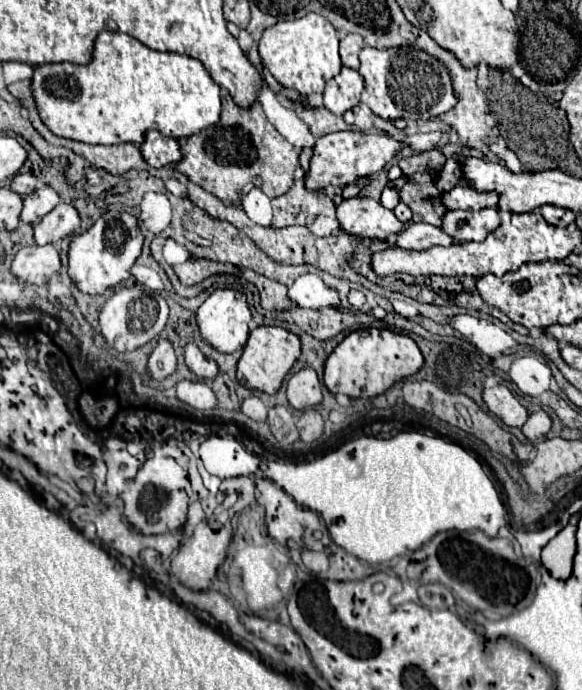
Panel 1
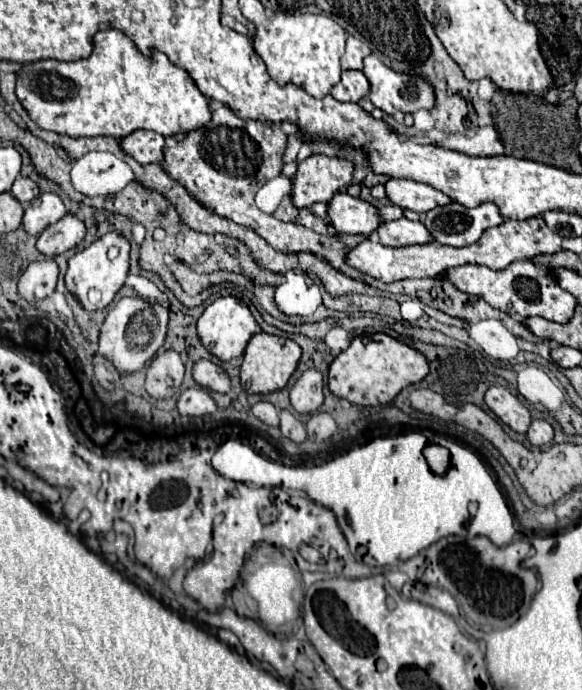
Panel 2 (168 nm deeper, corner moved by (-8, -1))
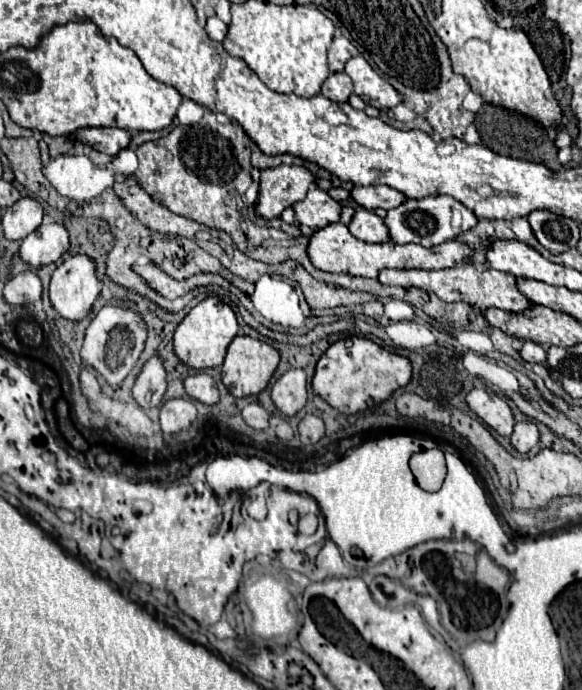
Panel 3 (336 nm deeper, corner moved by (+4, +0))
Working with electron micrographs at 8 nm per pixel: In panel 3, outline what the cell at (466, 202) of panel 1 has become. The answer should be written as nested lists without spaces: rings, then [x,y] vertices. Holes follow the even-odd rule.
[[[354,186],[350,196],[354,198],[356,204],[360,204],[366,210],[376,210],[376,208],[390,210],[406,200],[404,194],[392,190],[390,186]]]

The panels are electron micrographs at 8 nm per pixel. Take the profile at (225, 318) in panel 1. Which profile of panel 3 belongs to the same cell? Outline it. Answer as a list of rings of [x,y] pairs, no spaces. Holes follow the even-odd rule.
[[[206,298],[198,306],[194,306],[186,318],[176,326],[174,330],[174,354],[176,358],[194,368],[194,370],[204,370],[204,368],[216,368],[224,362],[226,348],[232,342],[232,338],[238,332],[238,322],[236,314],[230,310],[230,306],[222,304],[218,298]]]

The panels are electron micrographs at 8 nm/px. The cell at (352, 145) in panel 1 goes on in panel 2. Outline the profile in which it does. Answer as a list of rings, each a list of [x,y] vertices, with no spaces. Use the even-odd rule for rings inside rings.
[[[322,153],[300,161],[294,177],[292,201],[296,207],[310,207],[318,201],[330,201],[332,195],[348,187],[354,177],[354,165],[346,157],[328,157]]]

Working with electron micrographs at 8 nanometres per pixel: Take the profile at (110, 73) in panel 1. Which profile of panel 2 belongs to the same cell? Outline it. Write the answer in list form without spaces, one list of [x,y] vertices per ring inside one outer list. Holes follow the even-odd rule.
[[[102,29],[94,35],[94,51],[88,59],[64,63],[64,61],[36,61],[26,63],[18,71],[16,95],[26,107],[28,115],[46,131],[54,131],[68,137],[114,137],[124,139],[138,129],[150,129],[164,137],[190,133],[206,127],[212,121],[210,99],[198,89],[194,79],[178,65],[174,65],[164,53],[152,49],[152,55],[144,55],[130,37],[118,29]]]

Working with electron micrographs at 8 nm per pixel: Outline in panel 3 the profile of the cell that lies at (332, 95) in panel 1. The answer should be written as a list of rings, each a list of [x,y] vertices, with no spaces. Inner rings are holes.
[[[338,72],[338,74],[330,74],[326,78],[326,82],[322,84],[322,94],[326,98],[330,98],[332,102],[346,102],[348,96],[352,94],[352,80],[348,74]]]

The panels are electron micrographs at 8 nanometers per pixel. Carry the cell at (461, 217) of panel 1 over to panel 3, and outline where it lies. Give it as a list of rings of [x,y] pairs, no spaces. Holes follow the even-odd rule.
[[[428,196],[424,200],[406,200],[400,206],[388,210],[384,224],[388,228],[390,240],[396,244],[414,242],[420,246],[436,246],[446,240],[454,240],[458,234],[476,226],[476,216],[450,196]]]

